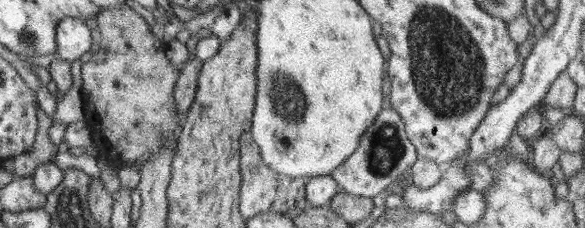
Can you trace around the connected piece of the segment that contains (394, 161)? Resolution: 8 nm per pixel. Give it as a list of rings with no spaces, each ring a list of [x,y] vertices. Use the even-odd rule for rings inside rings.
[[[392,108],[380,111],[366,132],[361,136],[359,147],[338,168],[331,172],[344,193],[374,198],[385,190],[400,184],[400,176],[417,161],[417,150],[405,131],[404,121]]]

